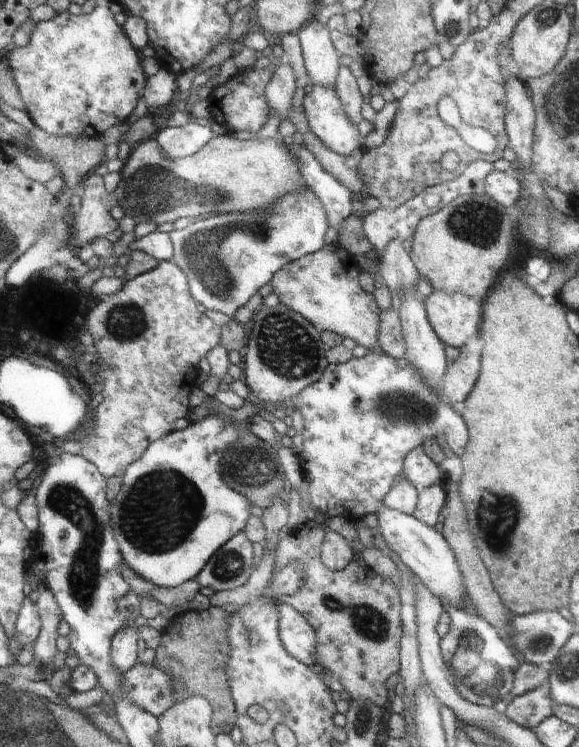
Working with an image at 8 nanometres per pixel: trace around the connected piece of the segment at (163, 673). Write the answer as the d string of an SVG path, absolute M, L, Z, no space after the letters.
M138 661L122 678L125 679L126 694L130 694L130 699L155 718L159 718L174 704L172 684L175 683L168 670Z

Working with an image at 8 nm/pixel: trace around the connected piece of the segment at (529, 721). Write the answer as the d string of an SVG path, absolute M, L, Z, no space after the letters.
M543 685L512 700L504 716L517 726L534 730L546 718L553 716L553 706L548 689Z

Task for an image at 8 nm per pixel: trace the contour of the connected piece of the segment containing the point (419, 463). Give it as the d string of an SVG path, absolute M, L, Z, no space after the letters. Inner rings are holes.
M422 447L411 452L405 459L403 477L417 488L419 494L424 488L432 487L444 474L439 466L423 451Z

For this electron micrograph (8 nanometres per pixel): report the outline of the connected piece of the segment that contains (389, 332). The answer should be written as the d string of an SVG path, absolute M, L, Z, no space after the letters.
M394 308L380 312L380 330L377 348L391 358L402 360L404 357L404 338L400 326L399 313Z

